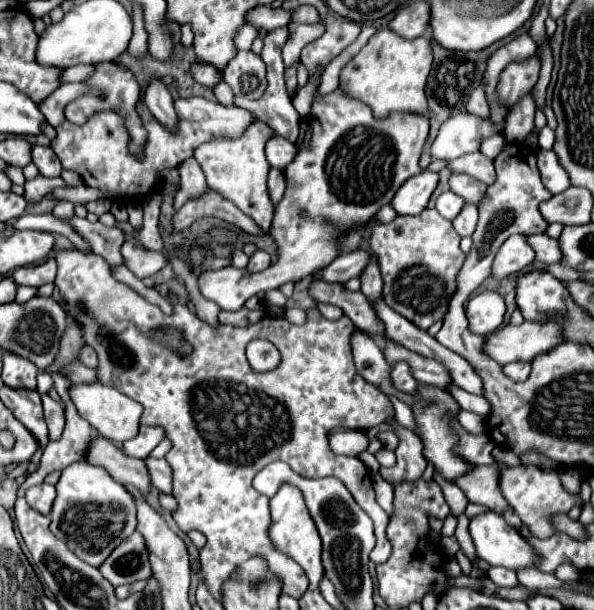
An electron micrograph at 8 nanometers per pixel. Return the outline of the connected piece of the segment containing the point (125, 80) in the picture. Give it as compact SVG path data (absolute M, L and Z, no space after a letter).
M99 62L99 64L93 64L93 68L95 68L93 74L87 80L83 80L83 84L89 86L89 92L81 94L79 98L75 98L73 102L67 104L65 118L71 120L73 124L83 124L97 110L105 110L105 108L113 108L113 106L121 108L127 116L125 126L129 128L129 134L131 134L131 140L133 140L133 152L139 154L141 146L145 142L145 130L141 126L141 120L137 120L137 112L135 112L135 104L139 100L139 90L141 90L135 76L115 62Z

